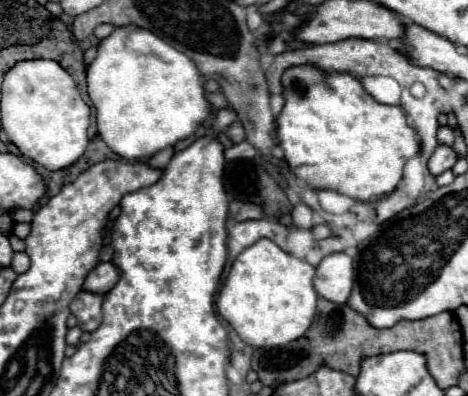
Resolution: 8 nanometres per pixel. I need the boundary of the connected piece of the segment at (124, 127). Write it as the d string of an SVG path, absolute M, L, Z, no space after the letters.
M138 26L116 28L98 44L98 56L88 68L88 96L96 106L96 124L100 138L112 152L126 160L150 158L156 152L174 146L178 140L192 136L212 112L196 64L150 30Z

